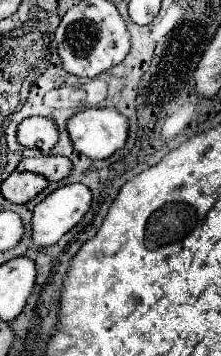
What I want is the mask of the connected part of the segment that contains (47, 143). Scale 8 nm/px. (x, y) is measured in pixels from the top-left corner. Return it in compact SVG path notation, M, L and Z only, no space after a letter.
M47 116L25 118L17 128L17 140L25 148L39 148L41 152L47 152L57 144L57 138L57 124L53 118Z

